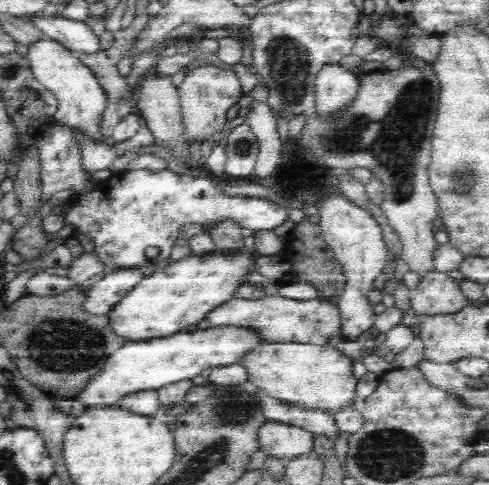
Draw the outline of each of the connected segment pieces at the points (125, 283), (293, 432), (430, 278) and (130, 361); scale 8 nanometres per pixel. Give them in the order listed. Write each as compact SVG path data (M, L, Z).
M139 268L106 273L86 291L86 302L80 305L81 310L96 316L108 316L110 310L122 302L122 298L126 298L126 294L134 290L144 277Z
M268 420L258 430L258 446L264 455L288 462L314 451L314 435L297 426Z
M432 270L410 290L410 302L416 314L434 316L458 312L470 300L462 293L456 275Z
M211 326L166 338L154 338L148 342L130 342L108 357L102 370L86 384L84 392L80 392L80 396L75 398L83 402L86 409L98 405L114 406L118 399L138 390L157 391L158 388L181 380L192 380L202 370L238 364L246 352L263 342L256 331L248 327L232 326Z

